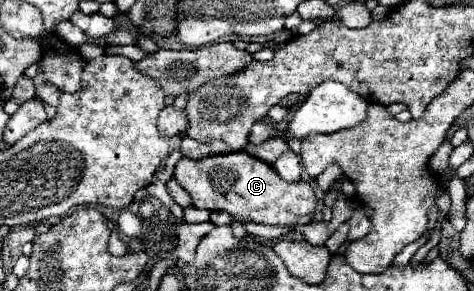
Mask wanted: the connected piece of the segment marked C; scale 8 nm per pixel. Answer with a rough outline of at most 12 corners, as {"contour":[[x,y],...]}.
{"contour":[[247,152],[181,158],[193,206],[311,224],[317,196]]}

